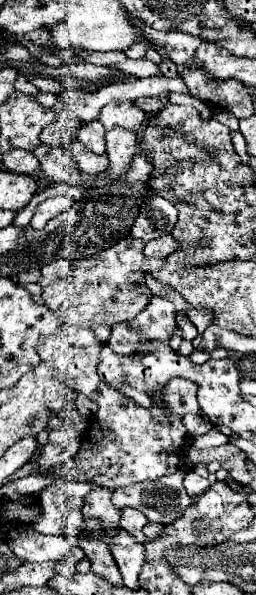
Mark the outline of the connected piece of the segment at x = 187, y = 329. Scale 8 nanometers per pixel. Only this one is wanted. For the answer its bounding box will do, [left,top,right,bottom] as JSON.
[176,314,198,340]

